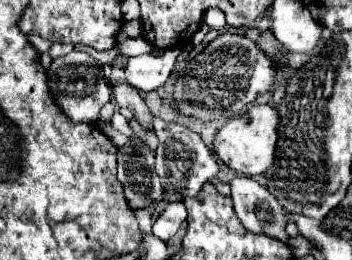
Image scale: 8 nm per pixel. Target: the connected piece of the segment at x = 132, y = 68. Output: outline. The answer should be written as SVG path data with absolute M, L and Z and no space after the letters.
M165 49L163 55L147 53L129 57L125 67L125 79L141 93L149 93L169 79L179 53L181 49Z

